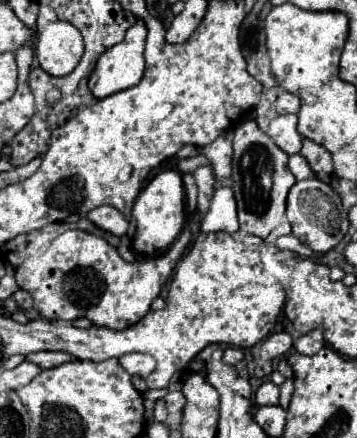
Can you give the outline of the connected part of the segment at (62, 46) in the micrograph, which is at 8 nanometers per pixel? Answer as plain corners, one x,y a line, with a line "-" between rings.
67,21
49,23
39,31
35,55
45,73
53,77
69,75
83,55
83,37
79,29

